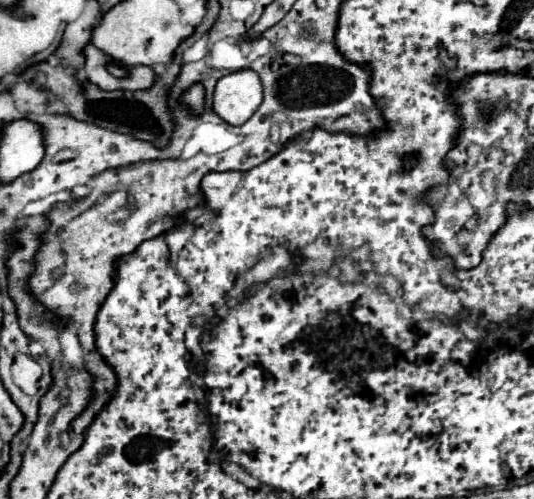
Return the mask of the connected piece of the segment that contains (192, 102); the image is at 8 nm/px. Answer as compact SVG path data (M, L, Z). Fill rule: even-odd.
M195 84L189 92L185 92L183 94L183 100L191 106L191 110L193 110L193 114L197 114L197 112L201 112L201 108L204 107L204 99L205 99L205 90L201 84Z

